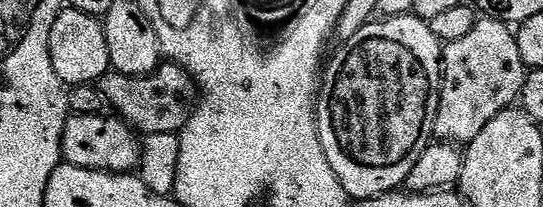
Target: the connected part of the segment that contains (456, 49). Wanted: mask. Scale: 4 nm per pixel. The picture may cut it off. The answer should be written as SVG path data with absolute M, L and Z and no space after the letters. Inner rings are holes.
M485 16L477 20L474 31L469 31L464 38L454 39L454 43L443 46L438 115L434 119L434 137L437 142L467 147L471 141L478 139L482 127L486 127L486 123L490 123L494 115L517 104L524 86L526 66L522 59L522 51L518 51L516 33L508 29L511 29L509 22Z

